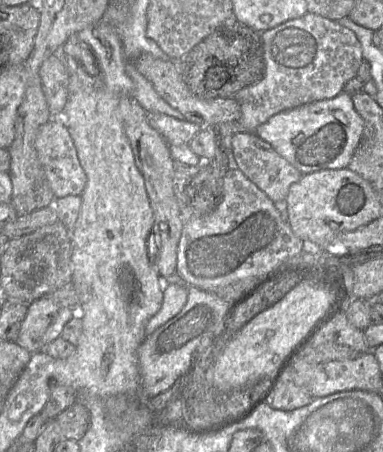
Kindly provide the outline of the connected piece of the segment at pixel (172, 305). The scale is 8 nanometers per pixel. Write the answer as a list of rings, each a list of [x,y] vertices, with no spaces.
[[[174,273],[166,280],[161,308],[147,322],[145,327],[146,337],[152,335],[158,328],[180,313],[187,301],[188,287],[181,282],[180,278]]]

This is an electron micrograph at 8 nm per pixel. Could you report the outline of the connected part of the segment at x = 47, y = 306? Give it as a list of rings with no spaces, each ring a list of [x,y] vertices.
[[[50,296],[42,297],[30,303],[19,331],[17,344],[31,354],[43,350],[42,337],[57,316],[60,308],[61,306]]]

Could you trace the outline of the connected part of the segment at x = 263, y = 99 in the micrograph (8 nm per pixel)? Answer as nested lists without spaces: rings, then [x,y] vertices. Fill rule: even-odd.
[[[309,12],[261,32],[261,39],[265,60],[264,78],[256,84],[241,89],[234,96],[241,107],[239,121],[247,129],[247,133],[254,133],[257,127],[275,114],[336,97],[343,92],[345,83],[357,76],[359,66],[364,60],[361,45],[351,30],[337,21]]]

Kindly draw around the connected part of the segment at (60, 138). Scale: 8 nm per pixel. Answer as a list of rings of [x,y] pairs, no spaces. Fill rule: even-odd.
[[[52,118],[40,128],[35,147],[55,199],[70,195],[81,196],[87,184],[87,176],[80,164],[69,130],[62,119]]]

